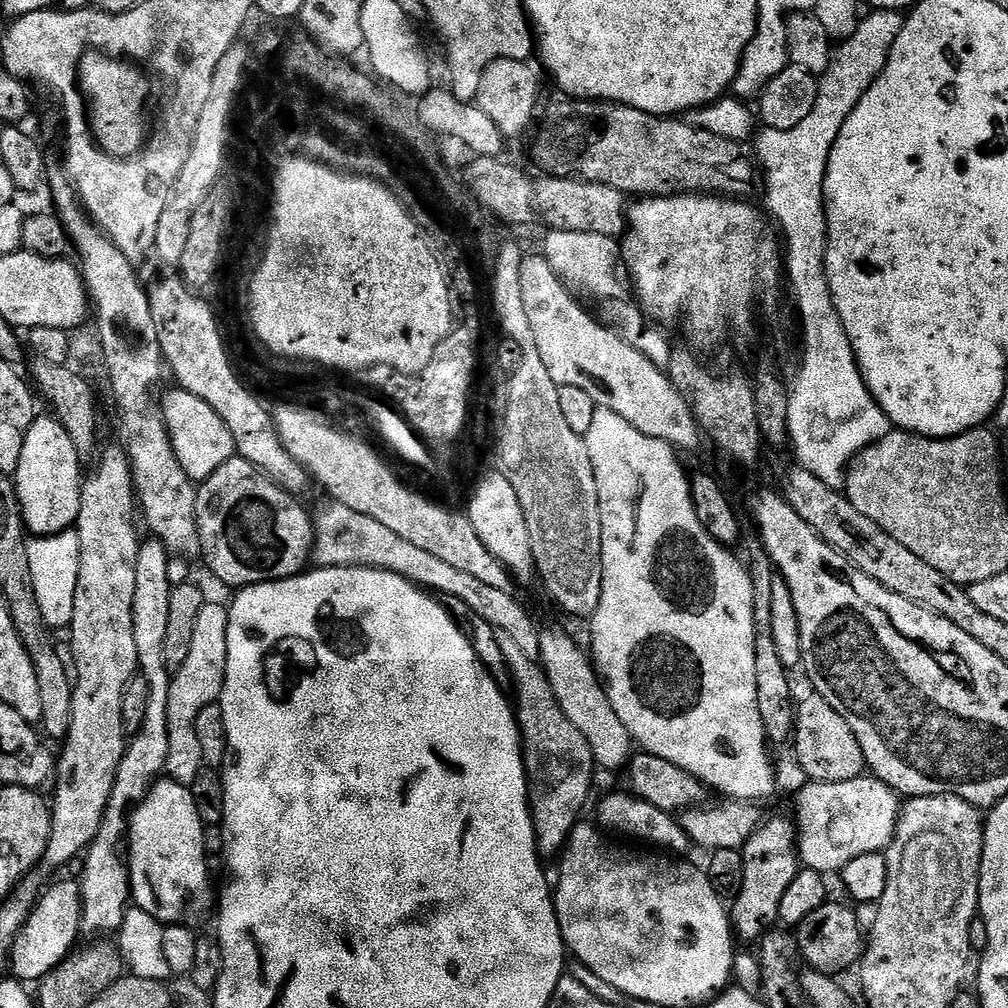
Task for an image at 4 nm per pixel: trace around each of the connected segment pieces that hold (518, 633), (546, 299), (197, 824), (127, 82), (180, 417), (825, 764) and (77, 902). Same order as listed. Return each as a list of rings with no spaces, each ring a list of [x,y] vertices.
[[[328,502],[320,513],[315,513],[310,560],[316,568],[381,568],[433,593],[444,592],[445,597],[462,598],[462,602],[466,602],[474,614],[486,618],[492,628],[509,633],[515,644],[526,653],[526,658],[540,658],[541,631],[536,628],[531,614],[515,600],[512,592],[478,582],[478,578],[434,558],[434,554],[413,546],[411,542],[406,542],[406,538],[398,538],[394,530],[382,526],[382,522],[366,514],[358,514],[358,510],[350,510],[350,506]]]
[[[543,255],[524,260],[522,302],[526,302],[527,317],[542,361],[556,384],[586,390],[597,408],[614,410],[614,414],[626,418],[634,430],[664,440],[681,453],[702,444],[702,433],[694,414],[690,414],[686,400],[670,382],[667,371],[634,350],[630,342],[604,327],[587,307],[581,306],[576,297],[565,290],[554,270],[550,270]]]
[[[161,778],[152,785],[151,791],[144,796],[144,799],[132,810],[129,823],[128,835],[126,837],[126,859],[128,861],[128,877],[130,878],[130,886],[132,887],[131,903],[135,907],[146,910],[146,914],[150,914],[155,920],[159,920],[161,924],[167,926],[170,924],[186,924],[195,925],[195,920],[200,920],[208,911],[214,908],[214,892],[212,896],[212,880],[210,869],[208,867],[208,855],[204,853],[204,830],[206,825],[202,822],[202,818],[198,818],[198,806],[194,806],[194,794],[191,787],[187,784],[179,784],[177,780]]]
[[[89,50],[80,59],[78,73],[78,87],[86,101],[90,113],[92,131],[105,152],[110,156],[135,156],[145,147],[144,138],[144,103],[148,100],[149,77],[135,63],[125,62],[115,56],[108,56],[105,52]]]
[[[173,387],[173,392],[163,393],[162,407],[164,421],[174,446],[174,454],[178,454],[178,462],[182,462],[182,470],[194,482],[203,482],[212,476],[218,466],[231,460],[236,455],[236,443],[222,418],[202,398],[184,391],[183,388]]]
[[[809,694],[796,706],[796,726],[794,729],[794,745],[796,744],[796,760],[802,771],[808,775],[809,781],[817,784],[837,784],[850,782],[854,778],[865,775],[866,765],[862,746],[858,746],[858,738],[854,738],[854,730],[826,698]]]
[[[60,880],[54,883],[45,893],[39,895],[36,903],[29,913],[28,920],[22,931],[16,936],[10,953],[10,965],[14,970],[13,975],[27,984],[37,983],[46,974],[50,973],[75,949],[75,942],[82,934],[84,903],[82,902],[79,881]]]

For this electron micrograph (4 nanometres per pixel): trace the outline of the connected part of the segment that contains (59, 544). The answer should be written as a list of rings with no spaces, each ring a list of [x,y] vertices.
[[[69,530],[53,536],[32,536],[26,546],[26,558],[30,558],[30,578],[34,578],[34,594],[38,598],[42,618],[48,623],[49,629],[67,629],[74,618],[74,598],[78,590],[78,534]]]

